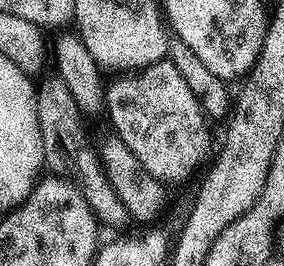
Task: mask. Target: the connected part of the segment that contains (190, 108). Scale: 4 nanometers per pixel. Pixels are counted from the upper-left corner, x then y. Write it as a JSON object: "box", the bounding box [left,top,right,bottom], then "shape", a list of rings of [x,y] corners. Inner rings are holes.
{"box":[104,58,210,186],"shape":[[[167,58],[156,62],[147,68],[127,71],[118,74],[114,81],[106,84],[106,99],[104,101],[105,115],[110,115],[113,131],[136,154],[136,159],[152,174],[152,178],[162,181],[167,186],[173,186],[177,180],[186,179],[198,166],[206,154],[210,142],[210,132],[206,129],[208,123],[198,100],[188,90],[188,82],[176,70],[174,61]]]}

